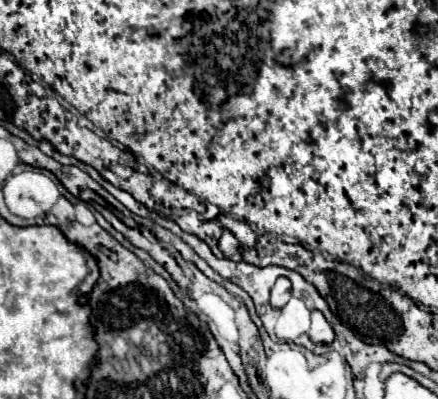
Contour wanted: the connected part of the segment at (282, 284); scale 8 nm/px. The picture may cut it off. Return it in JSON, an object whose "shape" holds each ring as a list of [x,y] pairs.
{"shape":[[[279,278],[271,290],[271,306],[283,308],[291,298],[291,282],[287,278]]]}

